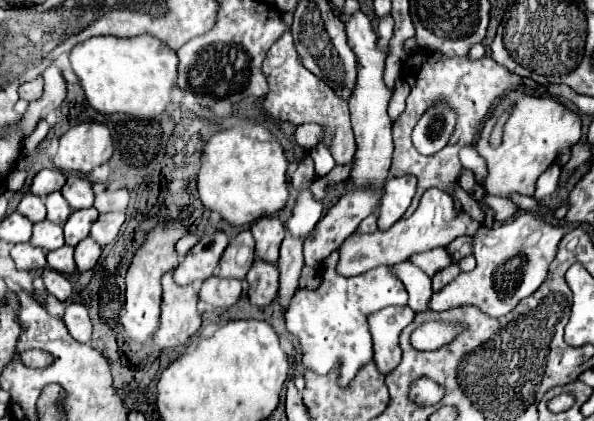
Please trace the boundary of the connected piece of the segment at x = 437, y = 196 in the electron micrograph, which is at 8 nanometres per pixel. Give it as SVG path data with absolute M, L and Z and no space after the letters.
M430 188L422 194L420 206L416 208L416 212L410 218L398 220L386 232L382 232L382 230L376 230L372 234L354 232L352 236L348 236L342 242L342 246L338 248L338 252L340 252L338 274L340 276L358 276L362 272L368 272L370 268L394 266L398 262L404 262L406 258L410 258L416 252L426 252L426 250L438 248L438 246L446 246L448 242L452 242L458 236L474 234L478 230L478 226L480 224L476 220L472 220L470 216L466 216L464 212L462 214L456 212L452 198L444 190Z

